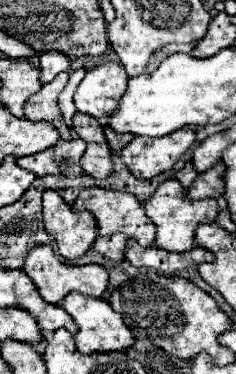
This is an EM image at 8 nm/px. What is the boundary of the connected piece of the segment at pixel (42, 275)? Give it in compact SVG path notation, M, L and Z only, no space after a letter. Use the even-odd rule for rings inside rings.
M37 246L27 254L27 262L25 262L25 272L29 274L29 278L35 282L41 298L49 304L61 304L63 296L67 296L69 292L81 292L85 296L93 296L93 298L101 298L107 290L109 284L109 274L103 266L99 264L89 264L89 266L69 266L57 260L57 256L53 254L51 246Z

